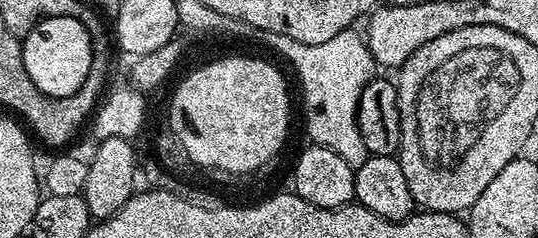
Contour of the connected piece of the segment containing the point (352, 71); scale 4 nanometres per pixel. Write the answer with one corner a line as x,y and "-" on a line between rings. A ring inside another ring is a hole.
353,27
344,29
339,31
339,35
327,39
327,43
315,43
314,45
299,43
290,37
284,37
279,41
282,55
293,64
293,69
297,72
298,79
301,80
301,97
305,100
305,129
310,137
308,140
314,145
322,145
335,151
339,159
343,159
354,167
362,165
371,155
367,147
363,147
363,135
359,135
357,104
359,95
363,95
363,87
367,87
367,83
373,80
379,69
365,43
364,36
358,30
356,33
355,30
356,28

